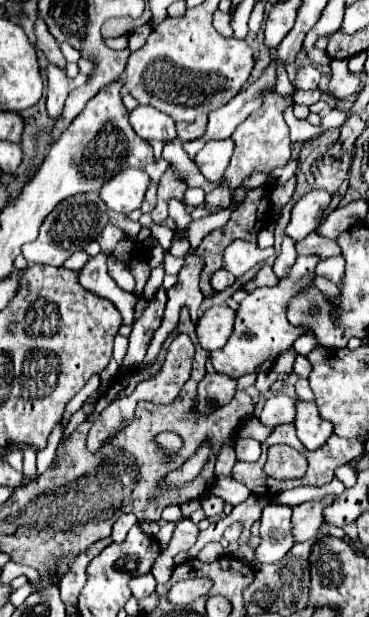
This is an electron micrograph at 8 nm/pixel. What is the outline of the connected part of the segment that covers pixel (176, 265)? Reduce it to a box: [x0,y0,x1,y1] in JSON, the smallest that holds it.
[164,248,195,274]

